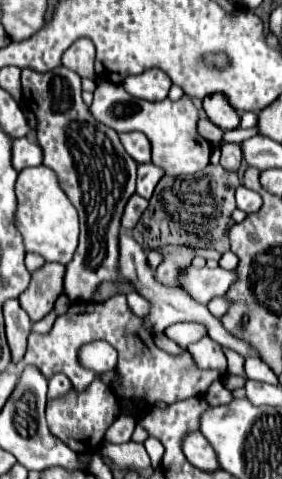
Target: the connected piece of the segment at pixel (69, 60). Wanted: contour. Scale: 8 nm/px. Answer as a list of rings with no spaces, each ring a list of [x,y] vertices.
[[[78,38],[70,50],[66,50],[66,54],[62,56],[62,64],[70,70],[74,70],[76,74],[80,74],[82,78],[96,78],[94,72],[94,56],[96,56],[96,48],[90,42],[90,38]]]

